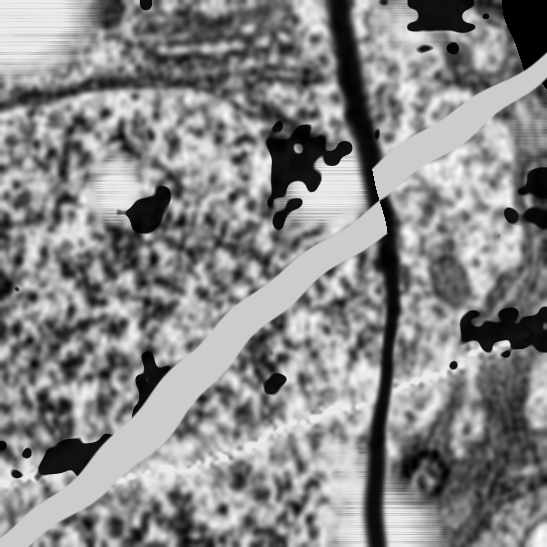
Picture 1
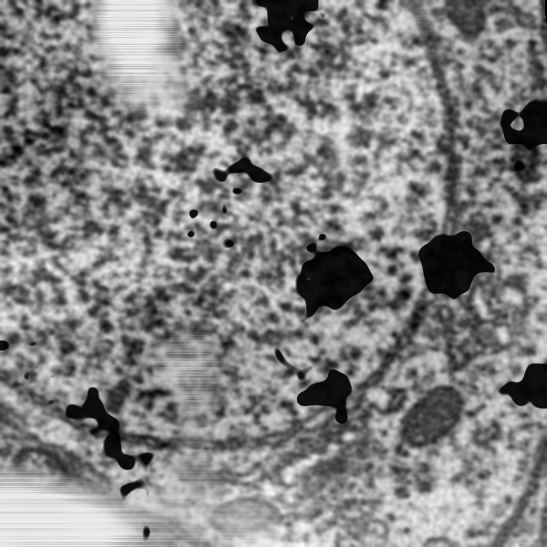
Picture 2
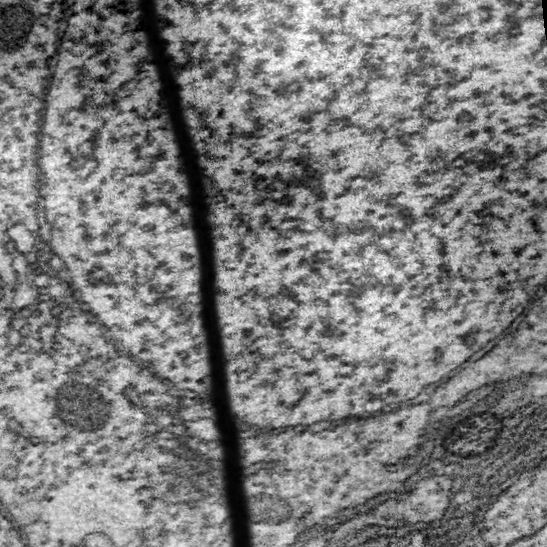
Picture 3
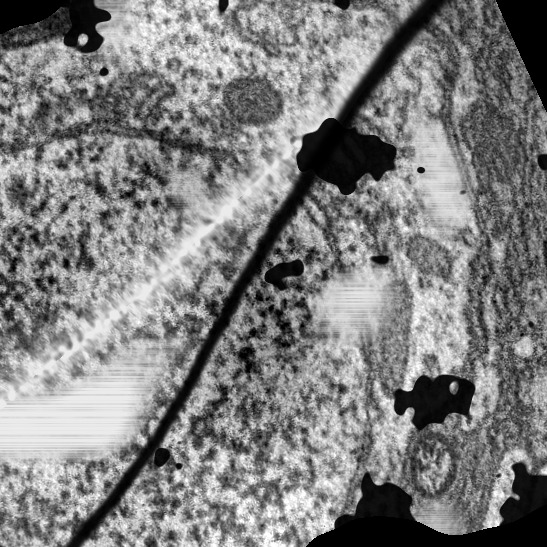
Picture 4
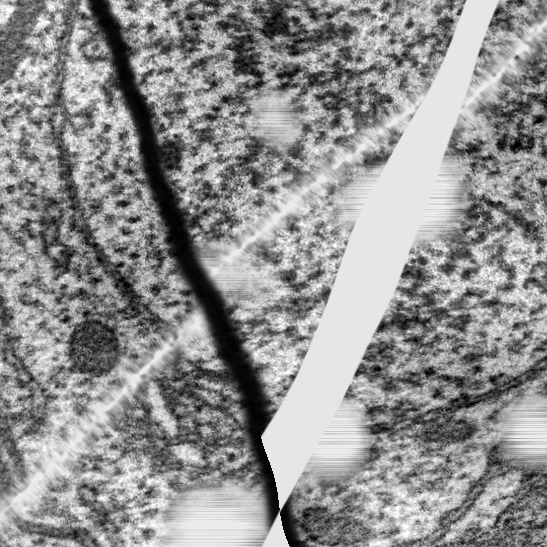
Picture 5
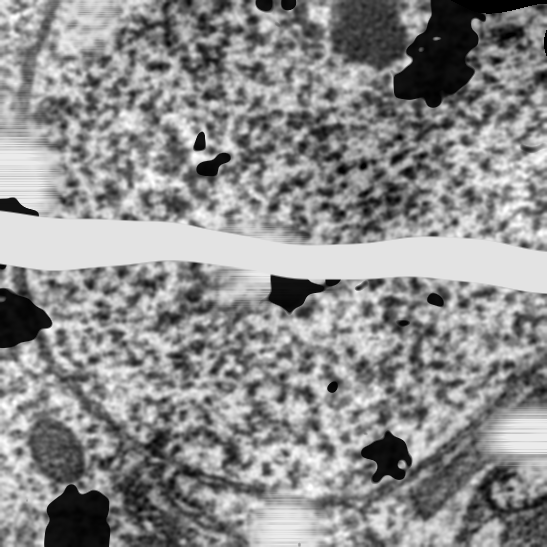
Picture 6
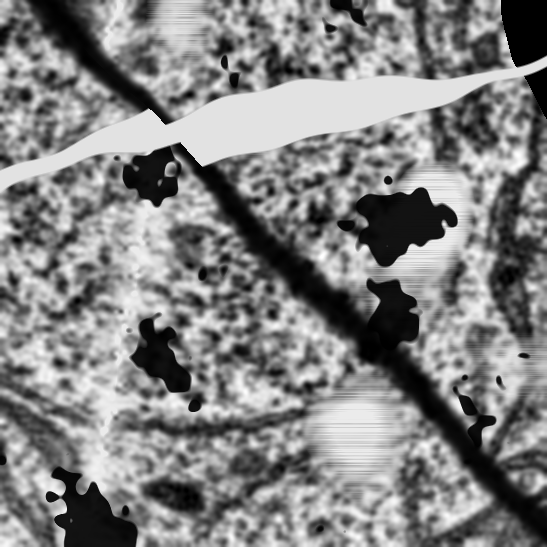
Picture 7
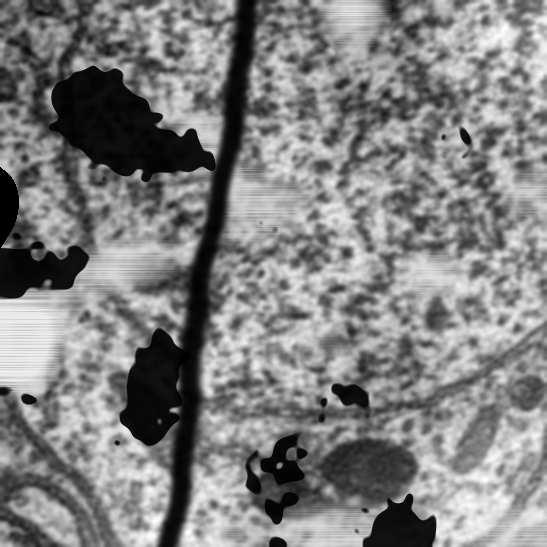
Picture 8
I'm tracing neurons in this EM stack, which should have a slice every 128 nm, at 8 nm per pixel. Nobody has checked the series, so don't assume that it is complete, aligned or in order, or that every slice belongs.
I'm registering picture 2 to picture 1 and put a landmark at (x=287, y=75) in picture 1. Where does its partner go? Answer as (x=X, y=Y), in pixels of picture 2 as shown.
(x=444, y=339)

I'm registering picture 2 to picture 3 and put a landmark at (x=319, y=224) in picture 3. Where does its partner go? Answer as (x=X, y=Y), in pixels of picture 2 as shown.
(x=149, y=248)

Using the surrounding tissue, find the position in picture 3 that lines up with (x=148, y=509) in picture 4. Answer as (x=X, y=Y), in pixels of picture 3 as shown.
(x=423, y=159)

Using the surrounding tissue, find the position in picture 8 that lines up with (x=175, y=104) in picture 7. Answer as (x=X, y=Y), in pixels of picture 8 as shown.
(x=278, y=112)

